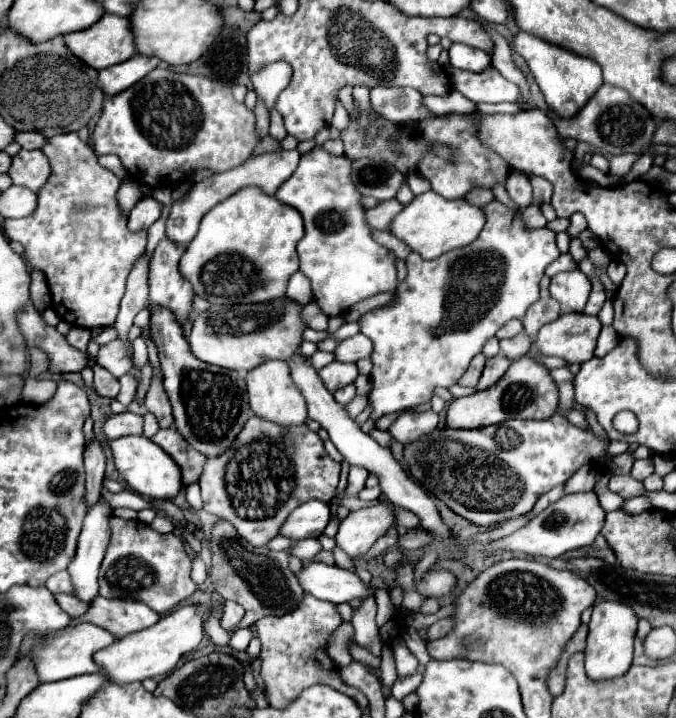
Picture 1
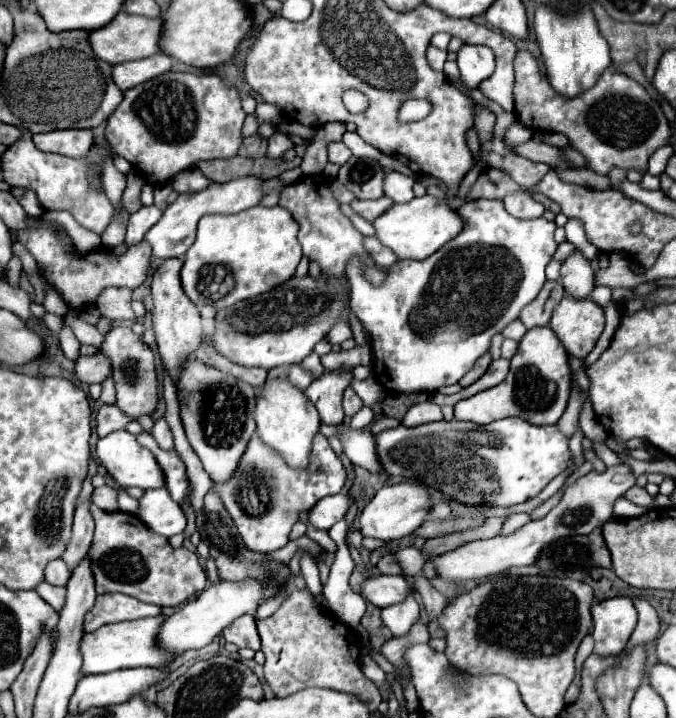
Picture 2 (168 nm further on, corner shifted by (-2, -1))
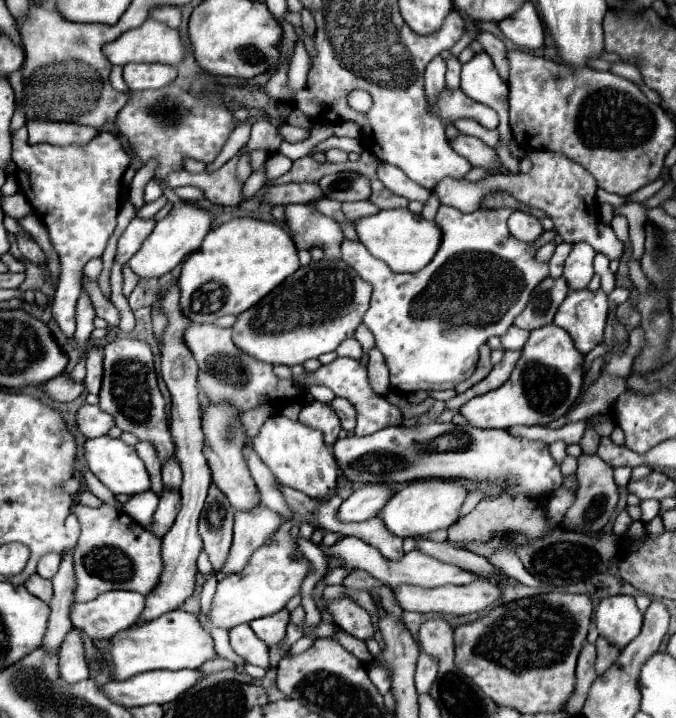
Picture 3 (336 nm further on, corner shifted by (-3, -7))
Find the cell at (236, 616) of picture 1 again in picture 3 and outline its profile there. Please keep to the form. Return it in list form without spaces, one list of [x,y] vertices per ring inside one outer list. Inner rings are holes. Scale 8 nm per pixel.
[[[240,624],[230,628],[230,646],[232,650],[242,656],[248,664],[256,664],[260,668],[268,668],[268,646],[252,632],[248,624]]]

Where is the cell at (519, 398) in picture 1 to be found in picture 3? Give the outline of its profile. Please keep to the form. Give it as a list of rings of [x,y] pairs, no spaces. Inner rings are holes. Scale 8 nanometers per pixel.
[[[556,324],[532,330],[508,382],[492,392],[468,400],[460,408],[460,414],[472,426],[480,426],[480,428],[510,428],[518,424],[542,426],[552,420],[558,420],[576,404],[582,392],[582,384],[584,384],[582,364],[584,364],[584,354],[580,356],[568,332],[564,332]]]

